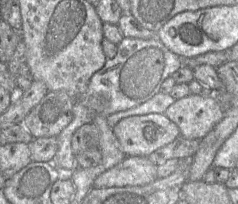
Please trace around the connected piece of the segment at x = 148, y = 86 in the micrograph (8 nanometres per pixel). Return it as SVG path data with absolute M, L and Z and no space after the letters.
M157 36L151 39L124 37L117 44L116 55L107 59L105 65L92 75L86 92L77 98L72 121L57 136L58 149L52 164L62 175L71 178L71 173L77 168L71 148L74 132L82 125L91 123L96 115L109 116L146 102L159 92L163 81L182 64L183 58L170 51Z

